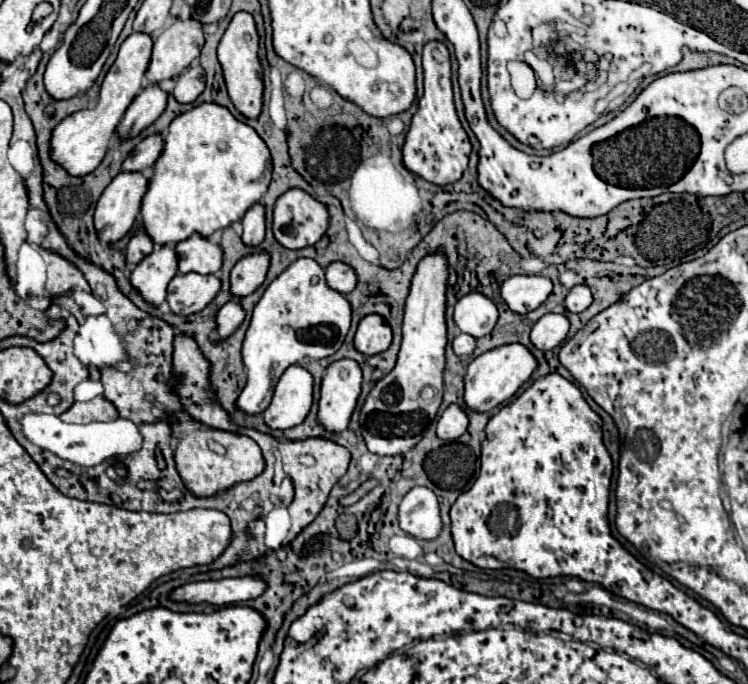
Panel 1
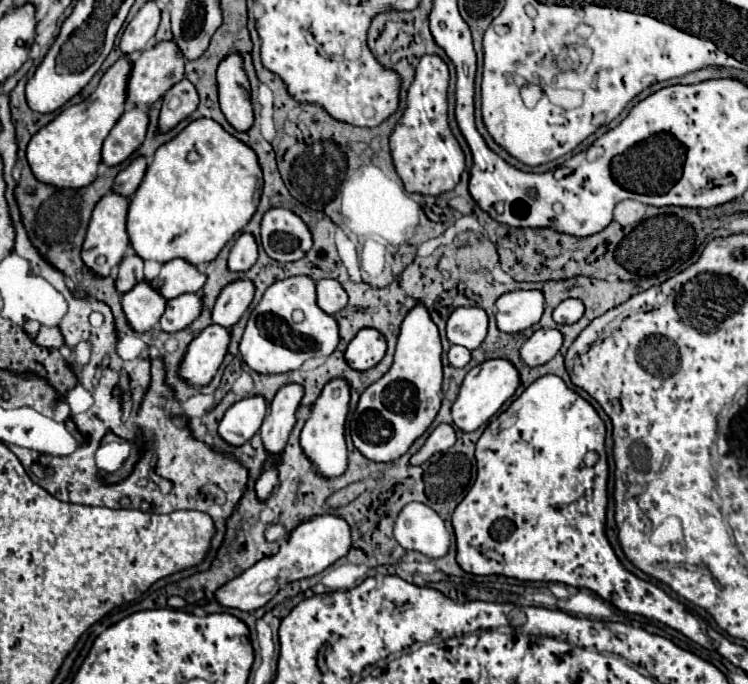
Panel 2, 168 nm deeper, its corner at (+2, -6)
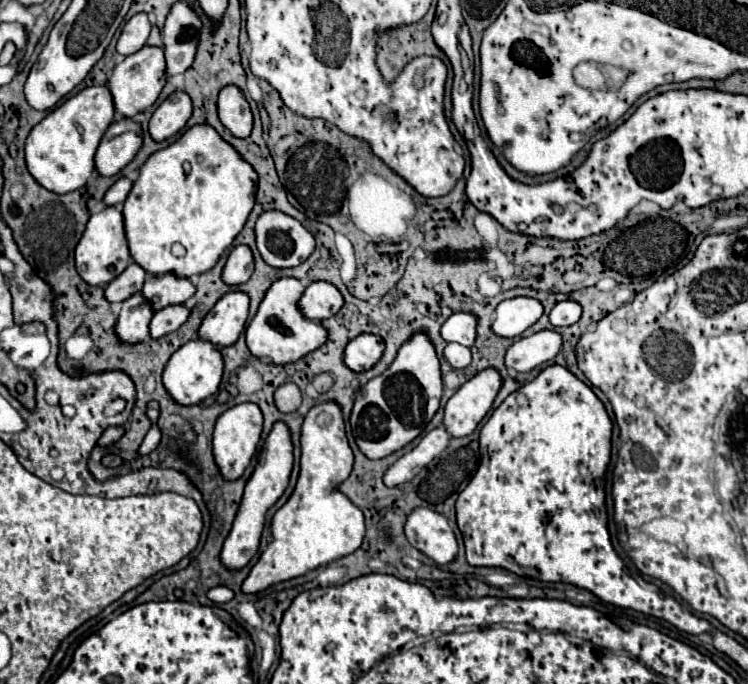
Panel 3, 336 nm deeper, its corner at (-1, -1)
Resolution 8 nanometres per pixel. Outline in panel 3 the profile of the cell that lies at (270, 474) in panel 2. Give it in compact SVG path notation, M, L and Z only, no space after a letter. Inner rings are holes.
M277 422L271 430L271 434L267 436L261 454L259 454L259 462L245 486L245 494L241 498L237 516L233 520L233 528L223 544L223 550L219 554L221 562L225 568L229 570L241 570L249 564L249 560L257 554L259 548L259 538L263 532L263 522L265 522L265 512L281 498L281 494L285 492L287 484L289 484L289 476L291 476L291 468L293 468L293 446L291 446L291 434L289 428L283 422Z

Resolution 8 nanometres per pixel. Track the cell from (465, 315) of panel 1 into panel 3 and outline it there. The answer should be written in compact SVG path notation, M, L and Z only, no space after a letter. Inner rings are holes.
M457 312L449 316L441 326L441 338L445 342L457 342L463 346L473 346L477 320L469 312Z

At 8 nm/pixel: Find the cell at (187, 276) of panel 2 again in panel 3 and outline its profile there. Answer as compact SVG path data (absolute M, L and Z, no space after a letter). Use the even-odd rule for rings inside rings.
M165 274L157 278L147 278L141 294L149 302L151 310L157 312L173 304L185 304L195 294L195 286L187 278Z

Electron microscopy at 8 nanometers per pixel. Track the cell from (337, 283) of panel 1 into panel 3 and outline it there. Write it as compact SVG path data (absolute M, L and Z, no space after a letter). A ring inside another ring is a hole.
M313 282L299 298L299 310L305 318L321 322L335 316L343 306L341 292L329 282Z

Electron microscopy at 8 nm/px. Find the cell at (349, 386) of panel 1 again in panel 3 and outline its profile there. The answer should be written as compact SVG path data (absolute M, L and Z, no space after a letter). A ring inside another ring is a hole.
M335 402L313 406L301 428L301 472L295 490L275 512L271 520L273 540L243 582L243 592L259 592L271 584L303 576L309 570L327 566L355 552L361 546L365 536L363 512L339 490L339 484L349 476L351 468L353 452L345 436L341 408Z

